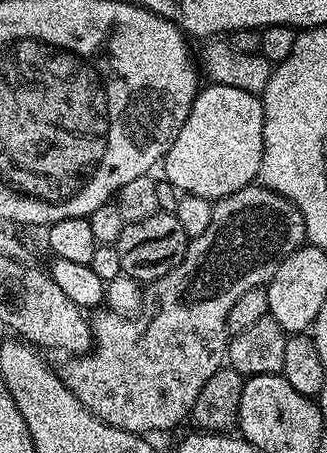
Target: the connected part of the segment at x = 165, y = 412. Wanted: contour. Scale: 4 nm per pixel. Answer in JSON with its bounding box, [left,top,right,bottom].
[63,185,305,436]

